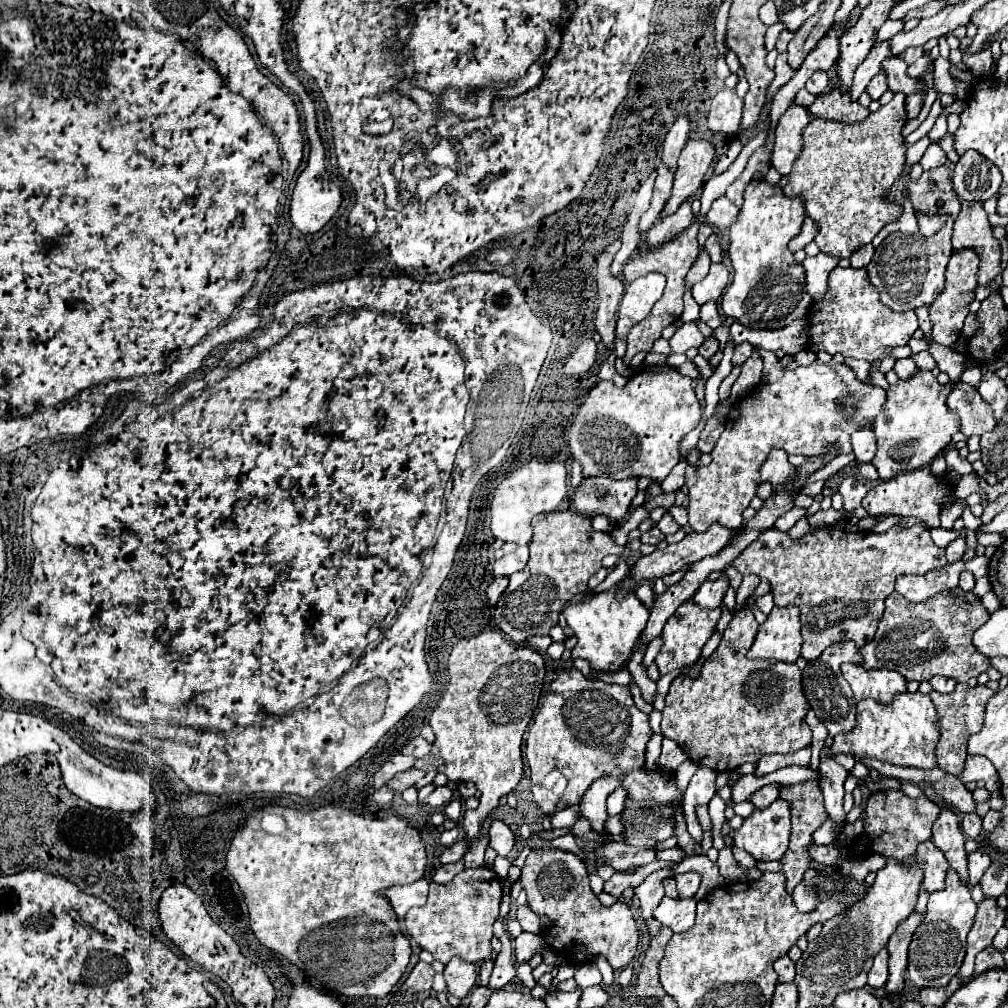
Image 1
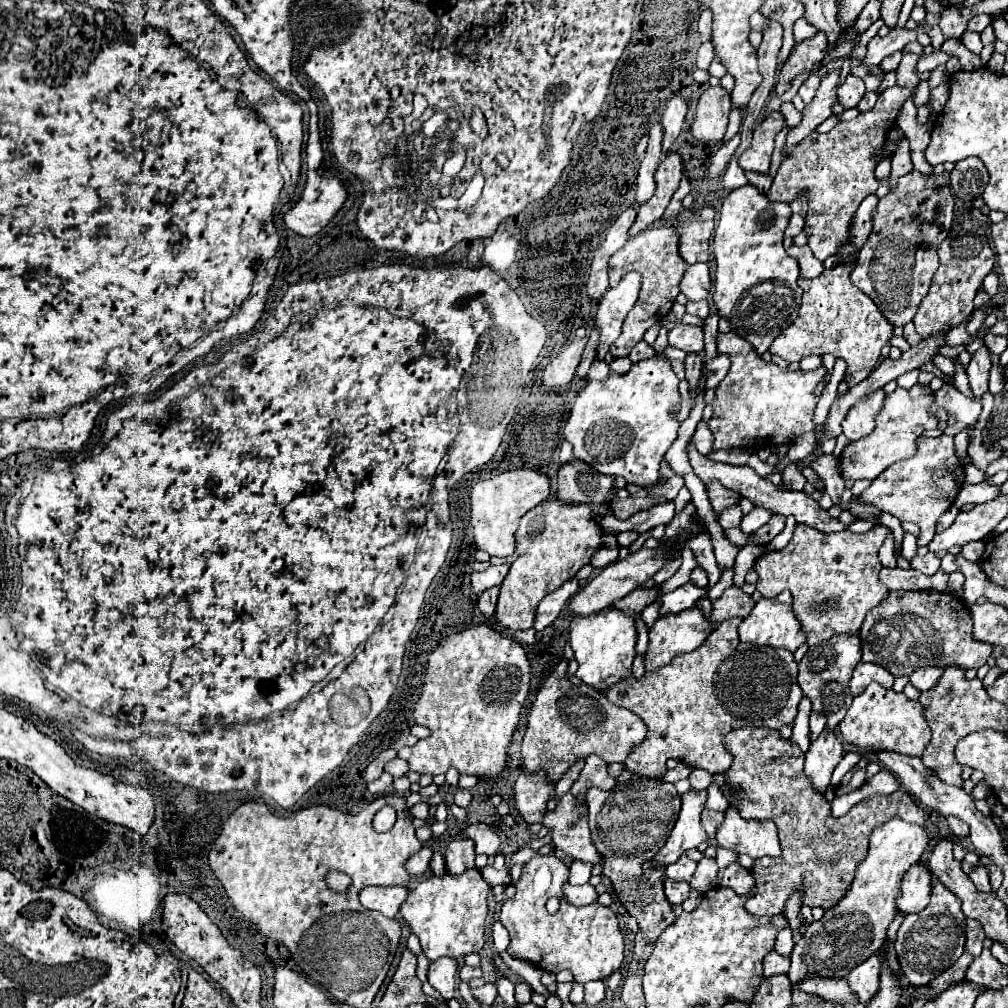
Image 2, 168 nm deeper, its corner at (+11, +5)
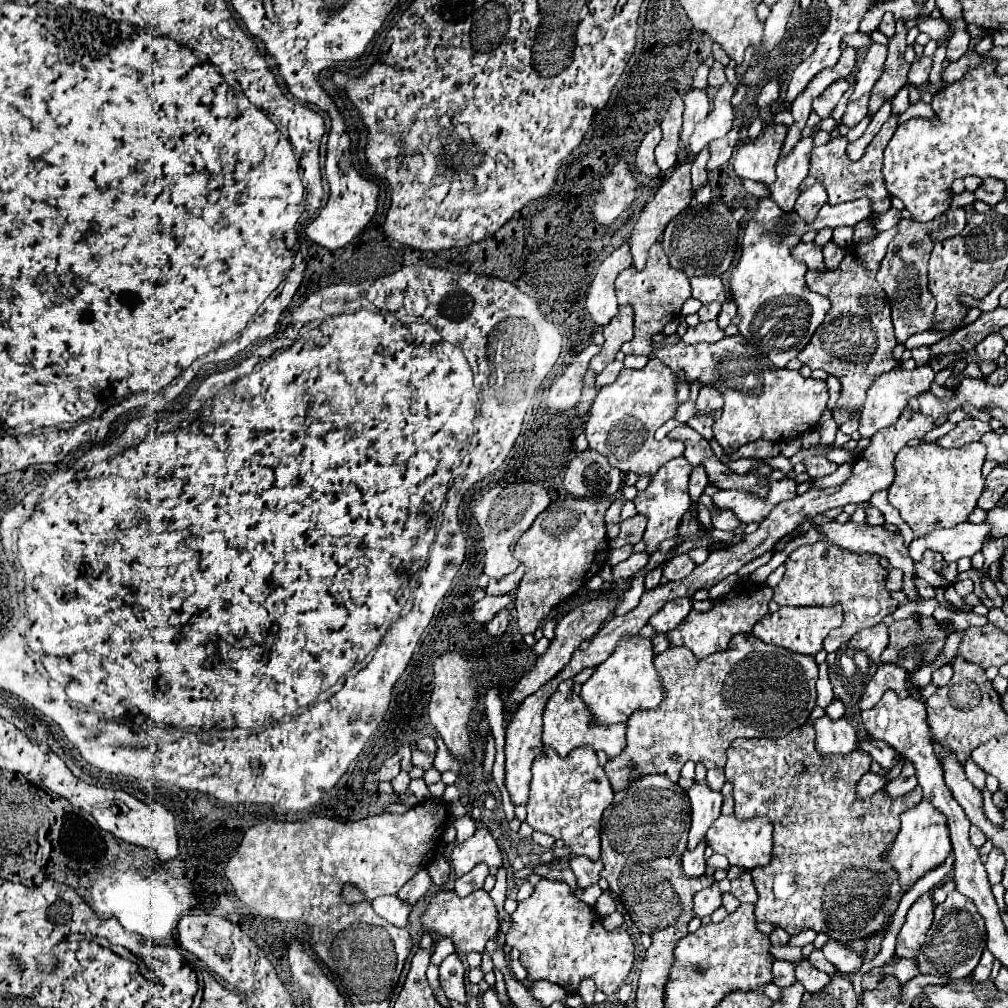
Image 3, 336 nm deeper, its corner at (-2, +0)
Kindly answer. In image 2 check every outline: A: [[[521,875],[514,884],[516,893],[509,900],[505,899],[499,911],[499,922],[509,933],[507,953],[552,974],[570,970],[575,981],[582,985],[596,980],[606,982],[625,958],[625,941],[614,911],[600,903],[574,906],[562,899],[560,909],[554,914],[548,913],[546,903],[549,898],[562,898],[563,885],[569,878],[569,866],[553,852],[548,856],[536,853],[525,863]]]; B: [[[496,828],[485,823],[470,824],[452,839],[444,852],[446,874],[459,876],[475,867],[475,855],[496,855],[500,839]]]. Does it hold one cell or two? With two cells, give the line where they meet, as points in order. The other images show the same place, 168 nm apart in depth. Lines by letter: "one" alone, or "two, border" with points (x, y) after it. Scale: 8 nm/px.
A: one
B: two, border (461, 833), (462, 836), (467, 837), (473, 842), (475, 854)

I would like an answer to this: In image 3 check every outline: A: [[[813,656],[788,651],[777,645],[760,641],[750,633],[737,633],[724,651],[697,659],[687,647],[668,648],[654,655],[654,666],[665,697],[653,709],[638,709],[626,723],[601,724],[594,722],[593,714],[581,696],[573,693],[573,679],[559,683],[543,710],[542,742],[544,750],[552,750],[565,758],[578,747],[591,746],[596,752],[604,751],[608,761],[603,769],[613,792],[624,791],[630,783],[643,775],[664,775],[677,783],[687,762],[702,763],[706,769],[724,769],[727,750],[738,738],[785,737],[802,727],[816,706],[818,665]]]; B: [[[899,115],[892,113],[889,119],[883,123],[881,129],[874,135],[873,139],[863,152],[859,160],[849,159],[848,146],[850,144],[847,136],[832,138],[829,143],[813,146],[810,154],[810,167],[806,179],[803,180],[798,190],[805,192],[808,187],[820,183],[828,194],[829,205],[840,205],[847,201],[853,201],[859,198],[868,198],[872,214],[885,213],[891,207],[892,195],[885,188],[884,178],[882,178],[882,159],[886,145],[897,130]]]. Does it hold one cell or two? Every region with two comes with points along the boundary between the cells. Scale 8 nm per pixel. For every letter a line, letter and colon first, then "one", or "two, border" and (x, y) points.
A: two, border (626, 723), (626, 743), (624, 748), (618, 755), (609, 760)
B: one

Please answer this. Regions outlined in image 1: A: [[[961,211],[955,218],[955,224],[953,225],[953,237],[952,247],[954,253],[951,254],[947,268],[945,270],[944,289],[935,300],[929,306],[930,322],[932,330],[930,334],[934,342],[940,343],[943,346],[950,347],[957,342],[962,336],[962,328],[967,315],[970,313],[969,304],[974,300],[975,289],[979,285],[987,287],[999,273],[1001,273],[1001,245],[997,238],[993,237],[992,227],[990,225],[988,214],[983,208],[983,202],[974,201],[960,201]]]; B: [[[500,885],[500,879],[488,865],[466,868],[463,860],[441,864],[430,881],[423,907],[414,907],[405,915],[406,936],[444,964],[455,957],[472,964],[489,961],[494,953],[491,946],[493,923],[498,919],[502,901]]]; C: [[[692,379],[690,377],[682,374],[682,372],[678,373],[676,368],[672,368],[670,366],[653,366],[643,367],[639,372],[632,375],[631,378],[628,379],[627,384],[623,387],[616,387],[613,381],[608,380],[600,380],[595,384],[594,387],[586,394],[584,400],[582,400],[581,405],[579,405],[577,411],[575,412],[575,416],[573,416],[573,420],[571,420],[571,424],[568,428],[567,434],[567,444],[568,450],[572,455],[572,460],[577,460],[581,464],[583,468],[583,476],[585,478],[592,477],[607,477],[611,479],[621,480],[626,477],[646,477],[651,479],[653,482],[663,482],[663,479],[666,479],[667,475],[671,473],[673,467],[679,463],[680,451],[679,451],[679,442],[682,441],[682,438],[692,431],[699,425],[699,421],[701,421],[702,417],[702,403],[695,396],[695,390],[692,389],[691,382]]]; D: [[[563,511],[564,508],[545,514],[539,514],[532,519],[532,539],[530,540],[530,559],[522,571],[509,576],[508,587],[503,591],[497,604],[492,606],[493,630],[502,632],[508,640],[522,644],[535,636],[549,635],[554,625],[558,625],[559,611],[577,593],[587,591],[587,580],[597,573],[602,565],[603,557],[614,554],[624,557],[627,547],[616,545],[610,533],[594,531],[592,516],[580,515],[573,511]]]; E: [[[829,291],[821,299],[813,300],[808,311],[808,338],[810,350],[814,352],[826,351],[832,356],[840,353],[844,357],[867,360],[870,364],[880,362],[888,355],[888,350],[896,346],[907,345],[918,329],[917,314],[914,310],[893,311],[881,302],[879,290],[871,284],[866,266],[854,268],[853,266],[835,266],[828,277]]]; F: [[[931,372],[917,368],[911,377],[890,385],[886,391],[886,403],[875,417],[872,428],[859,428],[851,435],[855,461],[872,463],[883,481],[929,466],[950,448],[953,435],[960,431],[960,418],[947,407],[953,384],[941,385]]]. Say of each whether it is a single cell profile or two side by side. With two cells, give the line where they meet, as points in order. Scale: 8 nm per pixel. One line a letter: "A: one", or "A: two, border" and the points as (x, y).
A: two, border (954, 252), (960, 251), (964, 247), (970, 247), (977, 254), (978, 284)
B: two, border (466, 868), (461, 870), (449, 882), (433, 882)
C: one
D: one
E: one
F: two, border (872, 428), (876, 451), (870, 460), (871, 462)

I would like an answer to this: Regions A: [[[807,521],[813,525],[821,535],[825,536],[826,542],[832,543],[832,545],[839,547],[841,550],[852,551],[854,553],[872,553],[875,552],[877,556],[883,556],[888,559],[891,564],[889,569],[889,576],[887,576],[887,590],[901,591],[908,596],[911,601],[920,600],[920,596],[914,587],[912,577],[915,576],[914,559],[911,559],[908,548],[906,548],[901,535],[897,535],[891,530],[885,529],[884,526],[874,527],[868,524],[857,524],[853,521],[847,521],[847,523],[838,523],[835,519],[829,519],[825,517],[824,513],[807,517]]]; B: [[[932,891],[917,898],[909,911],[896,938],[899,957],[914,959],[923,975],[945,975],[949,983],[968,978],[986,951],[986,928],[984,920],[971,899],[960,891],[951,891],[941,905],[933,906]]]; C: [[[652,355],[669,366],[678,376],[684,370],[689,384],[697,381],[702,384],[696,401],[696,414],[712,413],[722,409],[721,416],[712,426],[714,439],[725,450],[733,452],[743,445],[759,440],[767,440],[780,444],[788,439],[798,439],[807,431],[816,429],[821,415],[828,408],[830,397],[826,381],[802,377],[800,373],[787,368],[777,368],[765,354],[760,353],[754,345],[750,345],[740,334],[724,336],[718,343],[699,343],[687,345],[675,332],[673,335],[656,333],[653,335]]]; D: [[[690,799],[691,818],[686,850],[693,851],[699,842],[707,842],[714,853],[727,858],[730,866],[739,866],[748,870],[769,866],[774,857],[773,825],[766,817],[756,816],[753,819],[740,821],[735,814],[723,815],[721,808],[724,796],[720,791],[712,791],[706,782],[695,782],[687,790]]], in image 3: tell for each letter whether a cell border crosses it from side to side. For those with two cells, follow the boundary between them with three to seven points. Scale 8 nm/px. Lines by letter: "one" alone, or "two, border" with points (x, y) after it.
A: two, border (891, 568), (896, 567), (902, 572), (902, 589)
B: two, border (934, 907), (930, 927), (916, 952), (915, 958)
C: two, border (702, 385), (711, 383), (721, 392), (723, 399), (722, 408)
D: two, border (721, 815), (706, 830), (705, 840)

